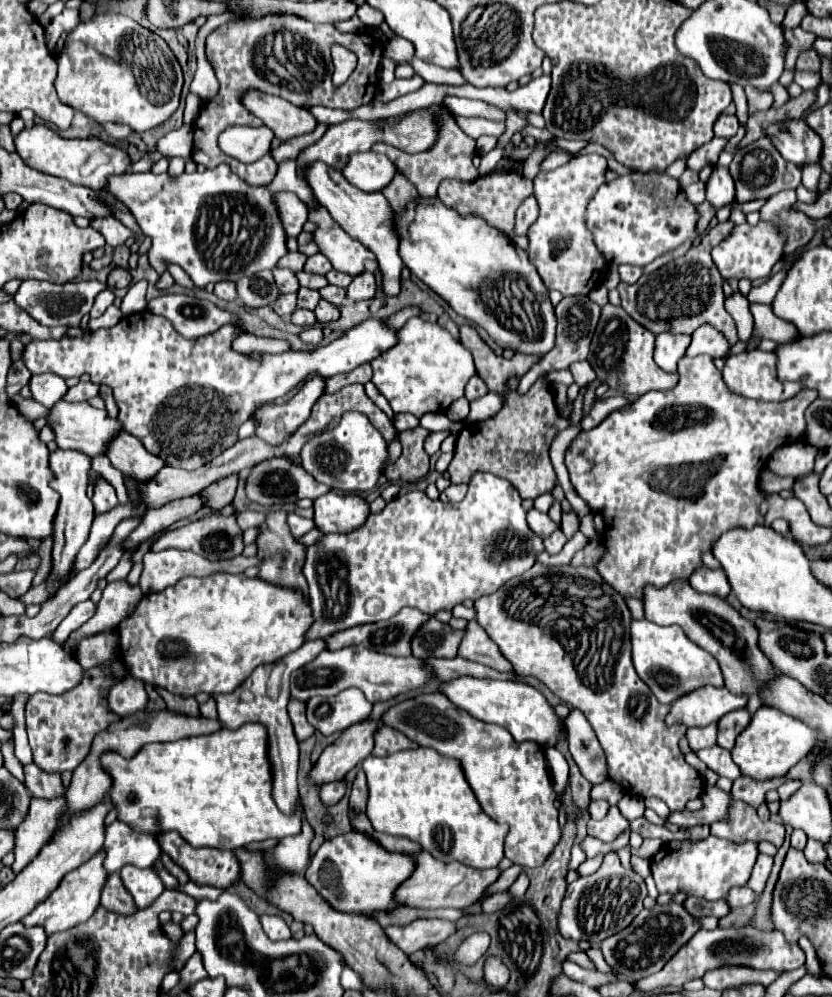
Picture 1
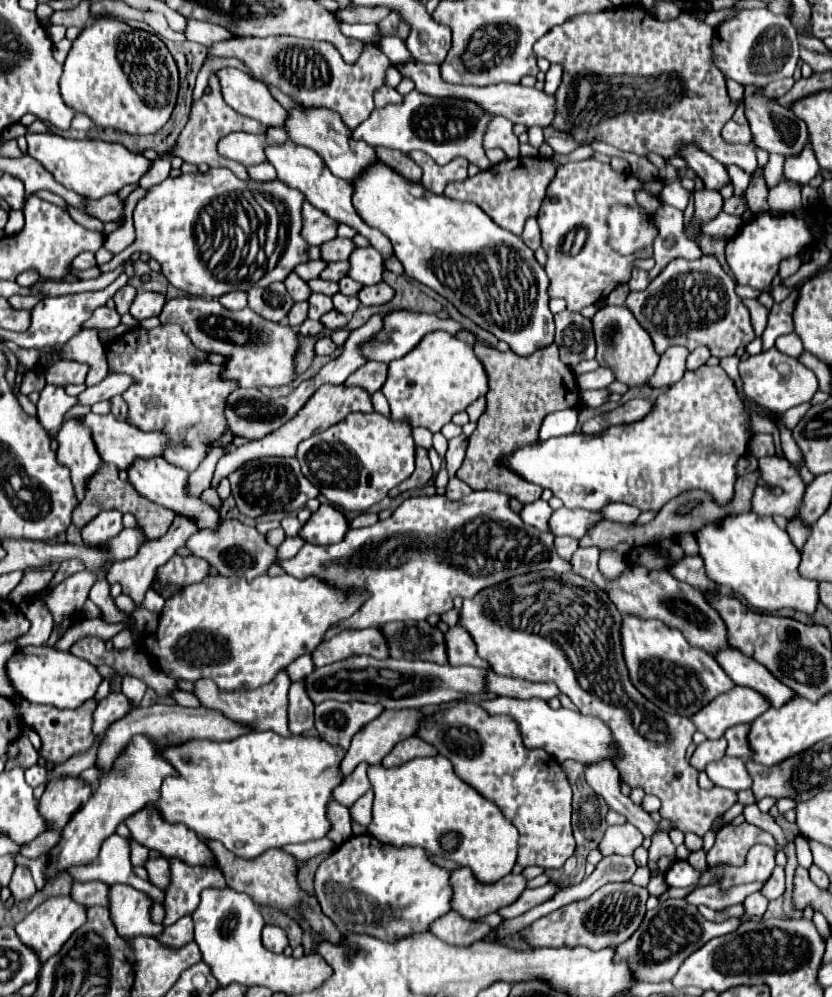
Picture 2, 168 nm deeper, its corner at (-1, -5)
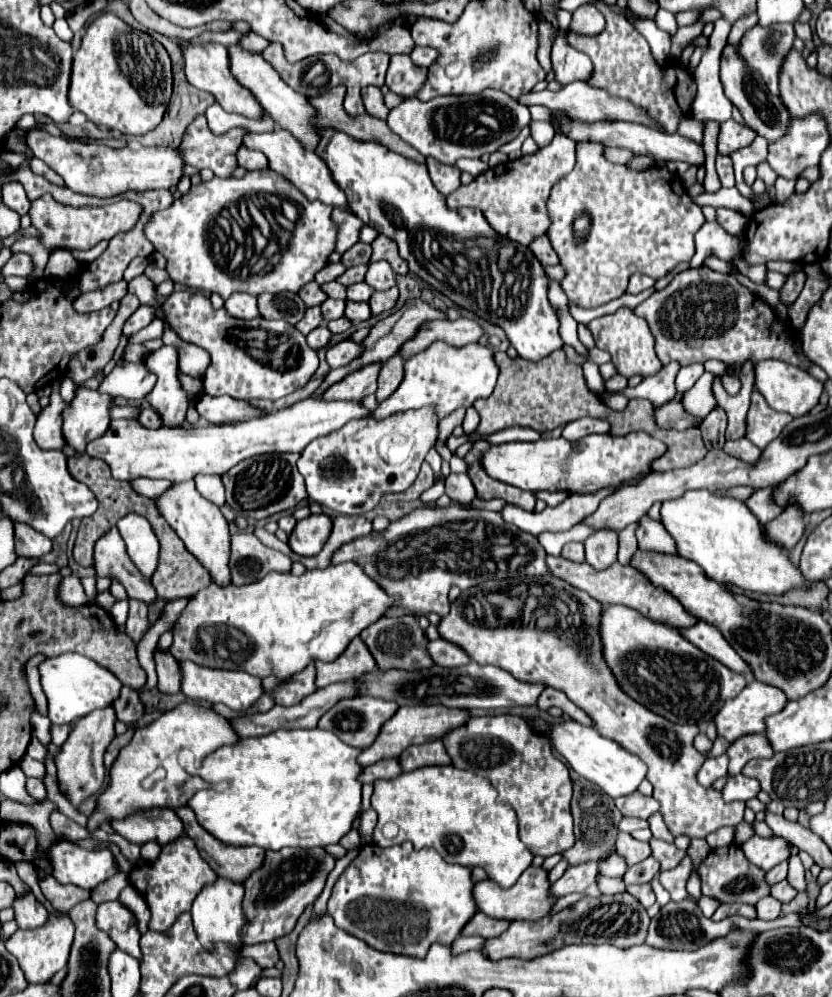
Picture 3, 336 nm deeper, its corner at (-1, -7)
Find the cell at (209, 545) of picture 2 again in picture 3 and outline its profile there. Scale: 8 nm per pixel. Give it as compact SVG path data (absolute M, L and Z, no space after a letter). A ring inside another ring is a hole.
M253 533L231 535L231 555L229 555L231 583L245 585L263 579L271 571L287 573L289 569L291 559L279 551L265 547Z

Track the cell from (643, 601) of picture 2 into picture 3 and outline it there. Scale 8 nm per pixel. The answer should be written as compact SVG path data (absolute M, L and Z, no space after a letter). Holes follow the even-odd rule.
M549 555L549 569L551 569L553 575L557 575L559 579L567 581L573 587L579 587L579 589L587 591L593 599L597 599L603 605L625 605L625 607L641 611L645 617L649 617L653 621L659 621L659 623L665 623L665 625L671 625L671 627L679 627L679 629L693 627L697 623L695 615L691 615L679 603L679 599L669 595L669 591L665 591L663 587L655 587L653 583L649 583L649 579L631 565L613 563L609 569L597 571L587 561L573 563L565 557L551 557Z

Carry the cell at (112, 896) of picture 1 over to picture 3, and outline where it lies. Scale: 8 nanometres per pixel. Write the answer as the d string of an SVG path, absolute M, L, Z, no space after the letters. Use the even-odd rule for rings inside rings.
M51 875L39 879L39 885L41 885L41 891L43 891L45 899L59 911L69 911L77 903L91 897L91 891L75 887L75 885L61 885Z

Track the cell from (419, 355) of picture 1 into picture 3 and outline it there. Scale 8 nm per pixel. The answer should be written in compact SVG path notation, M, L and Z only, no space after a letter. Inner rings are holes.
M441 341L431 343L425 351L413 355L405 361L405 377L397 391L389 395L383 403L379 403L377 411L373 413L375 419L383 419L397 411L419 409L419 407L435 407L437 421L445 419L459 407L471 407L477 399L489 397L497 383L499 369L493 361L493 351L479 343L469 343L463 347L453 347Z

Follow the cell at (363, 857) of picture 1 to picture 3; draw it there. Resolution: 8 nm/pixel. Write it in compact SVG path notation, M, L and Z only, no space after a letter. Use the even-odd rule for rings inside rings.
M409 841L393 845L389 849L367 843L359 849L359 855L345 867L345 871L337 879L327 905L327 913L335 919L335 925L339 929L347 931L357 939L363 939L373 949L411 957L425 957L433 943L453 943L461 927L475 915L477 907L473 903L471 889L471 869L445 863L441 855L437 855L437 851L433 849L415 851Z

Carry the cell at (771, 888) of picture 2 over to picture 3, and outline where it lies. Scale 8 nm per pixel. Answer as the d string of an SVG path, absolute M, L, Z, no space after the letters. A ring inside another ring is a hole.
M783 879L783 881L779 881L777 885L773 885L771 887L771 897L775 897L775 899L779 899L781 903L789 903L793 897L797 895L797 891Z

